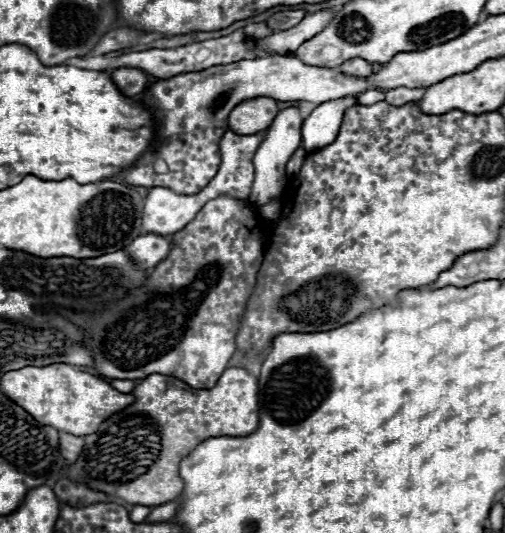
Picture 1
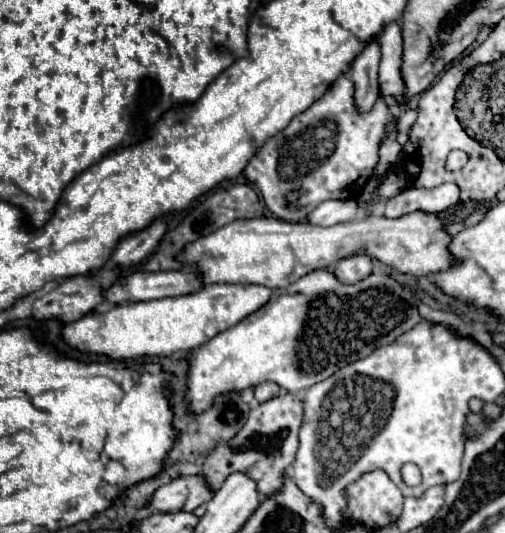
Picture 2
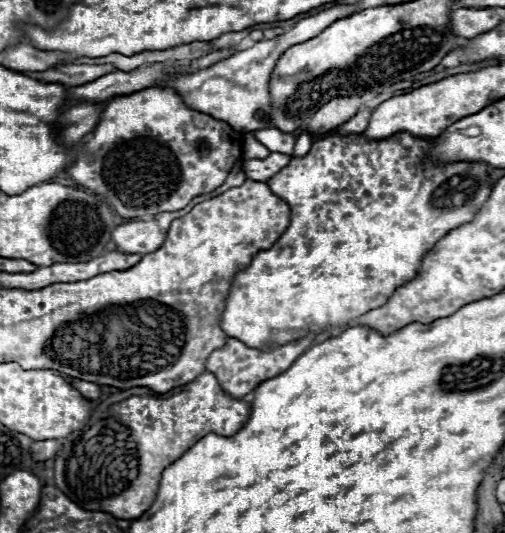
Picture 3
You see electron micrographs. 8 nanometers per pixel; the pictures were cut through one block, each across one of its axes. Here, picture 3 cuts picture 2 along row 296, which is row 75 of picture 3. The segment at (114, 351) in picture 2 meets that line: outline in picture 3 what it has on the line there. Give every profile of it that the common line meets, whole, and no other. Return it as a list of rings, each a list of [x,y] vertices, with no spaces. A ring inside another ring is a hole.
[[[342,4],[342,6],[328,8],[316,16],[310,16],[310,18],[296,22],[282,36],[276,36],[272,40],[260,40],[252,48],[240,50],[240,52],[236,52],[236,54],[232,54],[232,56],[208,66],[208,68],[200,68],[194,72],[180,72],[174,78],[170,76],[156,86],[176,90],[192,110],[198,110],[198,112],[210,114],[218,120],[224,120],[234,130],[254,132],[256,128],[274,126],[272,122],[268,122],[268,118],[256,118],[256,112],[264,112],[264,114],[270,112],[268,80],[270,80],[270,74],[272,74],[274,64],[280,58],[280,54],[284,54],[292,44],[300,44],[300,40],[310,40],[312,36],[318,36],[324,28],[328,28],[328,24],[332,24],[332,20],[338,20],[340,16],[352,16],[352,12],[358,12],[358,10],[360,10],[360,4],[356,4],[356,6]]]

